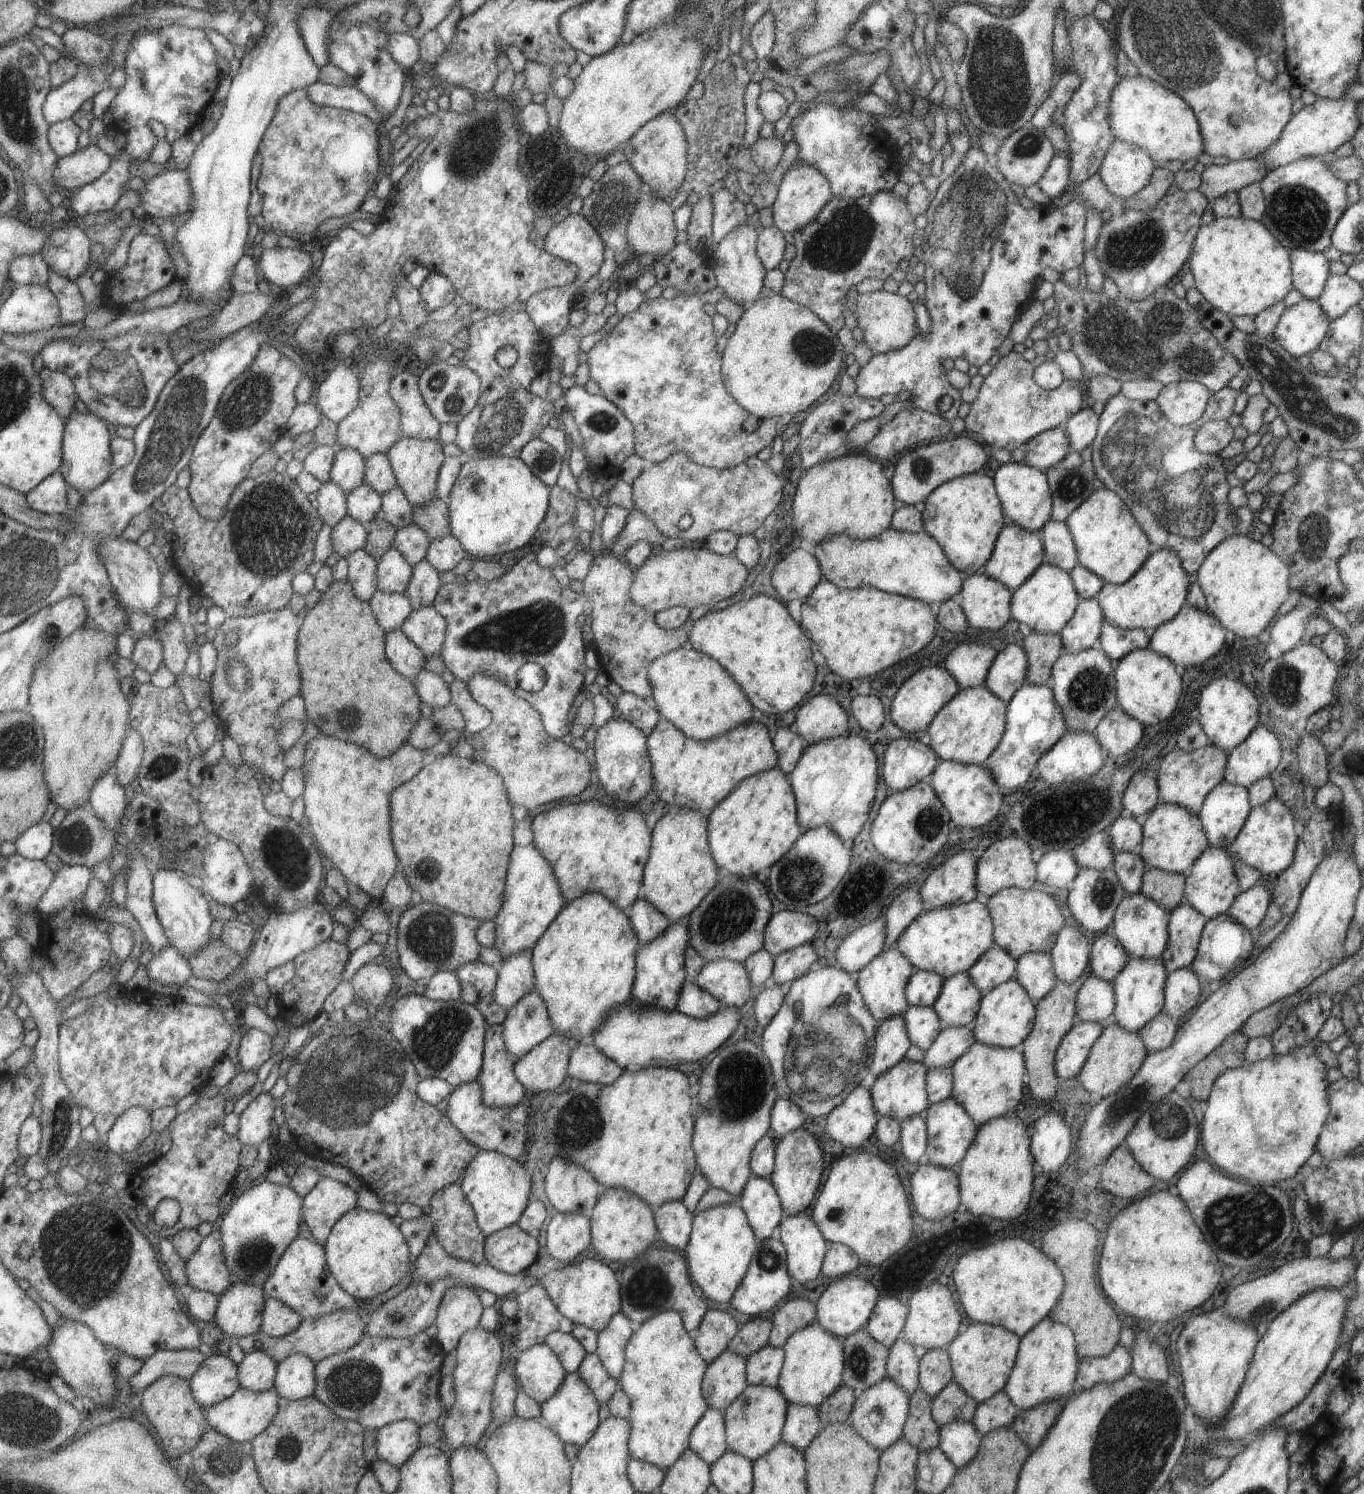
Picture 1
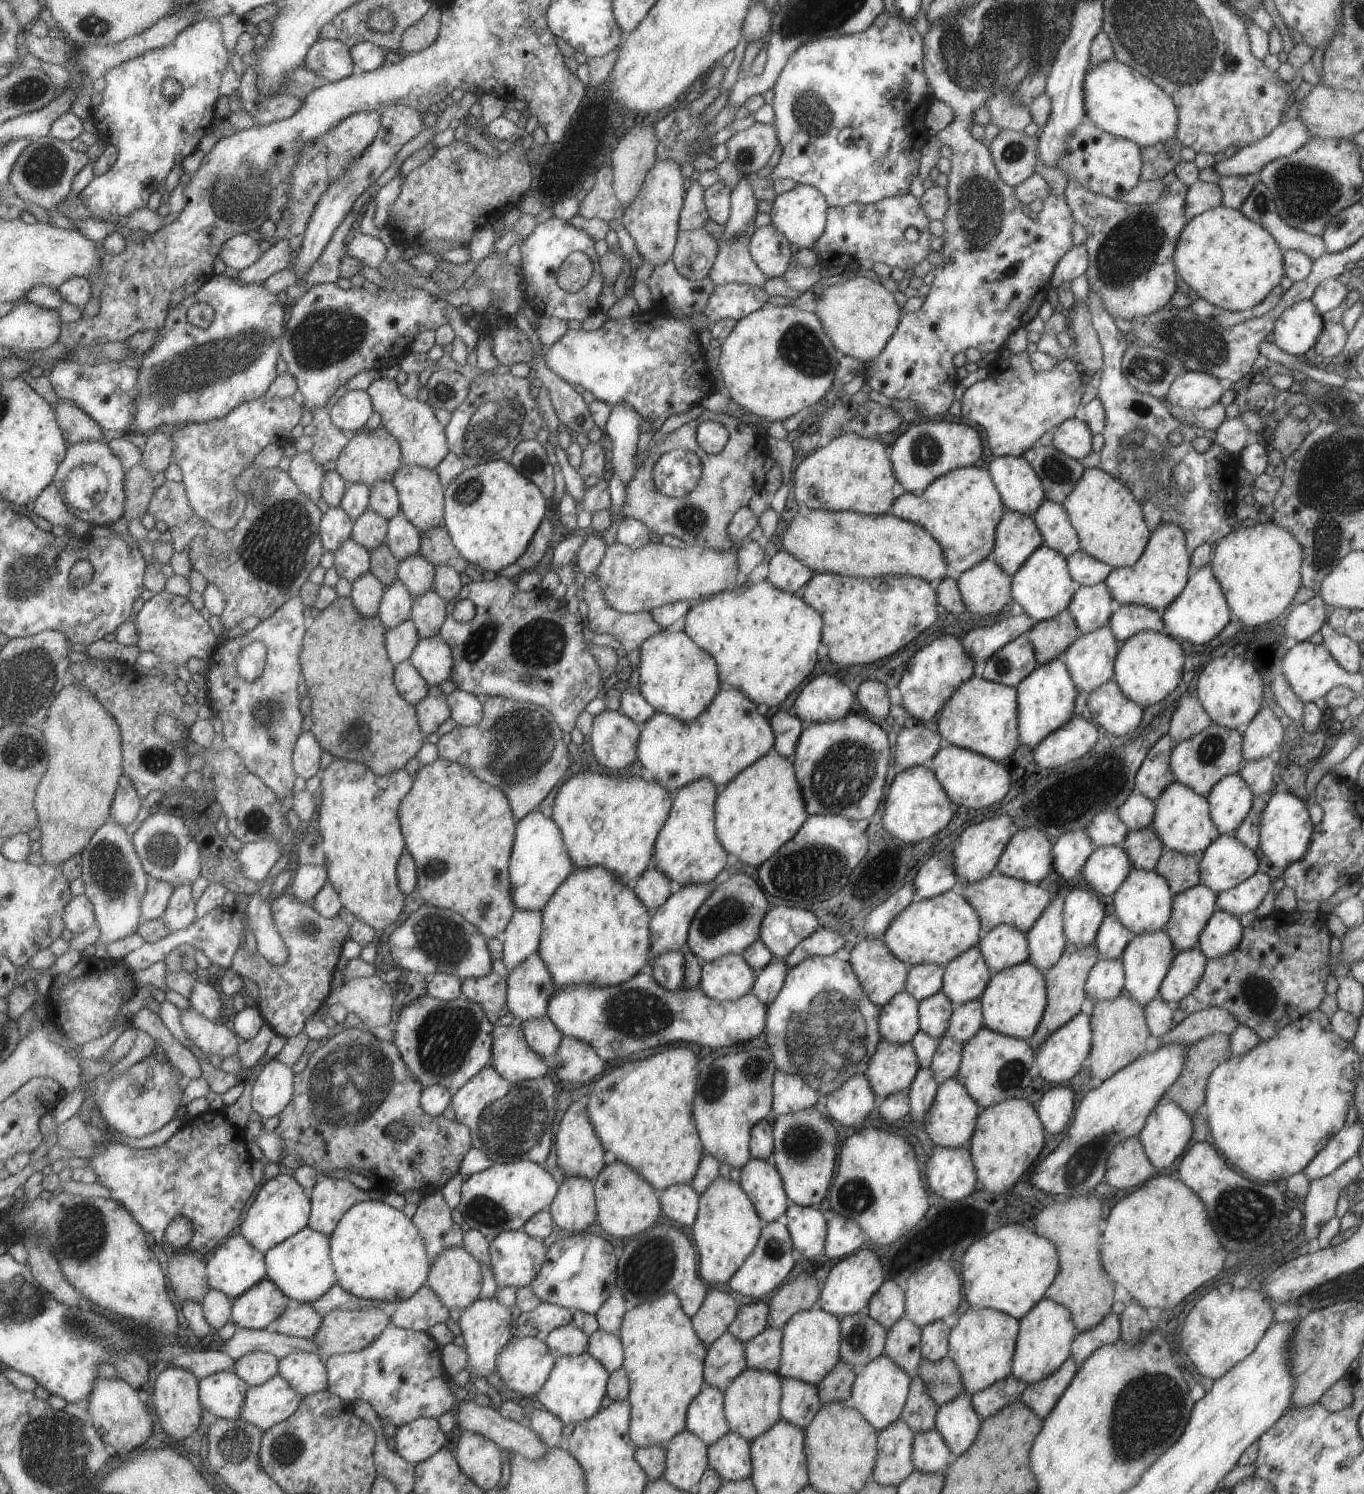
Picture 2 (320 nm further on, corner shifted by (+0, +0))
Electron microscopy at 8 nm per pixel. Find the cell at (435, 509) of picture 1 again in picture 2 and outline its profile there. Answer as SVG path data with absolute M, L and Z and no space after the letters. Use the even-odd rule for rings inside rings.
M444 526L433 527L420 533L420 551L418 553L433 566L445 565L459 574L463 574L467 568L468 562L453 546L450 534Z

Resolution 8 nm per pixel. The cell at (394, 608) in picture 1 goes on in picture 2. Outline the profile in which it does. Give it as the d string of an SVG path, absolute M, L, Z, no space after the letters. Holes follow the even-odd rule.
M410 619L384 631L385 650L393 666L408 660L419 639Z

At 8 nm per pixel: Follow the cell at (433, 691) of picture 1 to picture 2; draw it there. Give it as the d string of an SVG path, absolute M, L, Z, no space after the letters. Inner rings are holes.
M427 695L423 700L413 705L416 712L417 724L421 734L427 736L435 733L437 727L450 716L445 696L432 697Z

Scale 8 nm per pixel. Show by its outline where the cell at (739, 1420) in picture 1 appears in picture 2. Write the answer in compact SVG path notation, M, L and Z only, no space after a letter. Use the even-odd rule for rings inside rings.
M746 1367L723 1391L723 1410L728 1430L751 1442L757 1435L769 1430L773 1423L781 1419L780 1396L781 1376L777 1372L767 1372Z

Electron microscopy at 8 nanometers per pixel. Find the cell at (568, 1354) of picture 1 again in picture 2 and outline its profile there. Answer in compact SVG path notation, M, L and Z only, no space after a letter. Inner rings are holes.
M563 1325L551 1329L543 1342L547 1345L552 1358L565 1355L578 1355L588 1347L588 1336L575 1325Z

